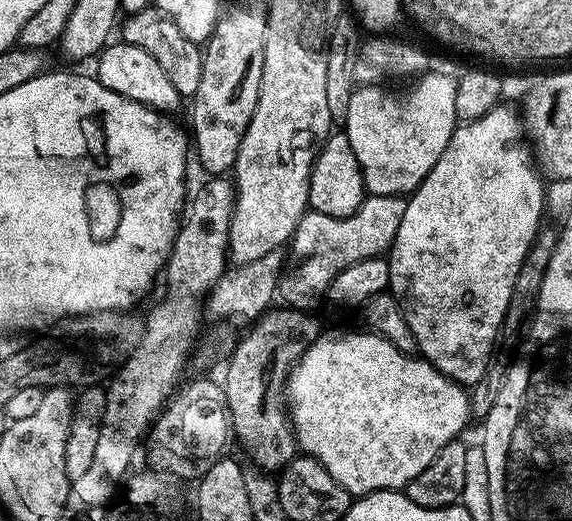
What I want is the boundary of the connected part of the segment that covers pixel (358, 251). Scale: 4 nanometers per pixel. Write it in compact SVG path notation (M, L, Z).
M367 194L352 217L328 217L319 211L307 210L288 244L288 262L278 280L278 295L286 302L283 304L290 309L310 311L320 303L328 285L332 285L332 277L336 277L340 269L348 269L348 265L356 261L385 256L394 244L405 208L406 199L401 195Z

